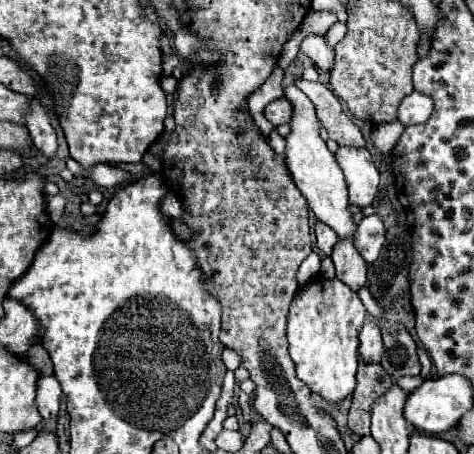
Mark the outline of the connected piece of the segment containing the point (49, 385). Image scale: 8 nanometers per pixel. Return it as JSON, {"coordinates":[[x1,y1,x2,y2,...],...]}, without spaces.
{"coordinates":[[54,375,50,377,40,377,38,379,38,389,36,389,36,407,44,419,56,417,60,409,60,383,56,381]]}

